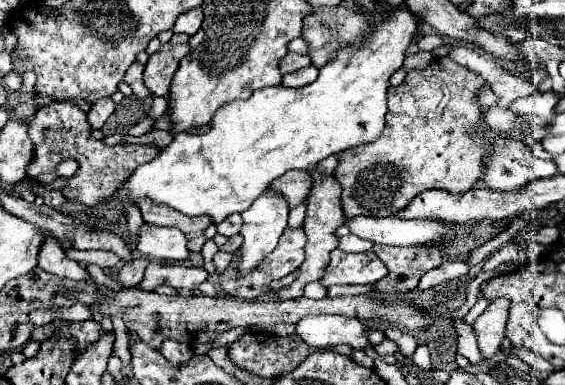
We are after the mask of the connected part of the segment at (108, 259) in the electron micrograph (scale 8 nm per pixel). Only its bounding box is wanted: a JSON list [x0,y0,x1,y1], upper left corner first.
[64,248,120,268]

